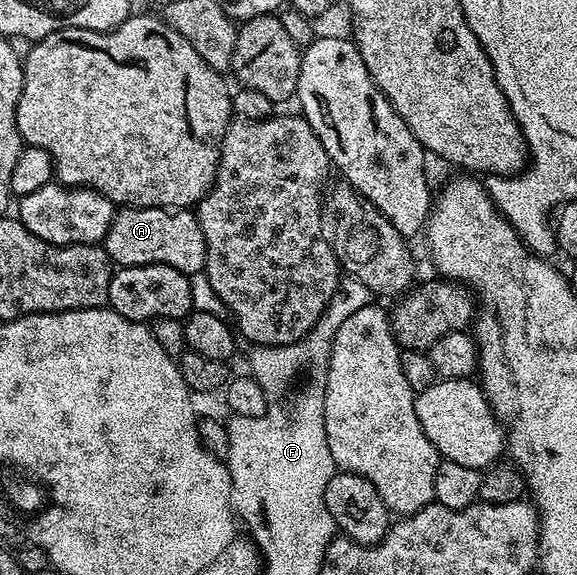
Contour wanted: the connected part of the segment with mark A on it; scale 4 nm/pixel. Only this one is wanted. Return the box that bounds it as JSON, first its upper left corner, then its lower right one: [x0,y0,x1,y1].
[103,206,207,276]

